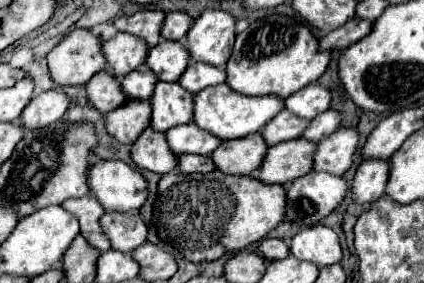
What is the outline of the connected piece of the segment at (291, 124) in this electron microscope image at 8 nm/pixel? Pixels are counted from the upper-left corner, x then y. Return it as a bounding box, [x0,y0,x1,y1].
[261,110,309,146]

